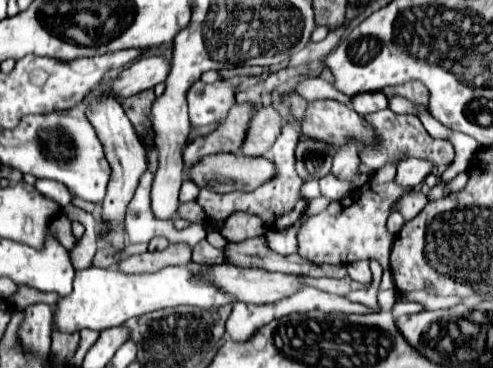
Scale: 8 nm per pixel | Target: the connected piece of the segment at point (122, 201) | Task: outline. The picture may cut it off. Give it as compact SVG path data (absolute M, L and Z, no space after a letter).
M105 76L87 96L87 118L93 124L93 128L97 130L103 146L105 146L105 156L109 158L111 164L111 182L107 188L107 196L103 200L103 220L111 226L111 230L107 232L107 236L103 236L103 240L107 240L109 244L113 244L115 248L123 248L123 216L125 216L125 208L129 204L129 200L133 198L133 192L139 184L139 176L145 170L145 148L139 140L139 136L133 130L133 124L129 122L123 106L117 102L117 98L113 98L113 94L109 94L109 76Z

